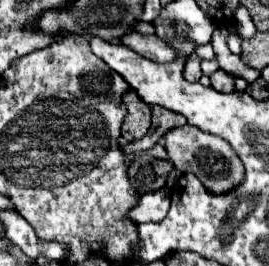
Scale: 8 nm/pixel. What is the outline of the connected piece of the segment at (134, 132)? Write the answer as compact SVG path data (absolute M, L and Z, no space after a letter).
M125 92L123 96L123 104L127 106L129 114L125 116L123 120L123 126L121 126L121 136L127 140L127 142L133 142L133 140L139 140L147 134L149 126L151 126L151 108L147 102L143 102L137 92Z

